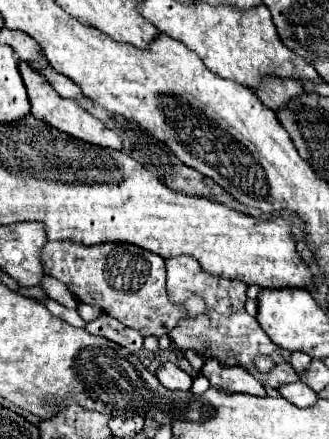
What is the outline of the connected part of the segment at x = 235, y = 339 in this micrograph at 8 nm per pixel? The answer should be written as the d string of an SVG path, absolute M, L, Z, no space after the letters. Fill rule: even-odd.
M189 256L169 258L165 264L167 264L167 294L169 294L169 298L173 302L181 302L189 294L195 292L195 294L203 296L205 302L209 304L209 314L207 316L181 320L169 332L173 348L177 348L181 352L195 350L203 360L219 360L219 362L223 362L223 366L241 366L241 368L249 370L255 378L259 378L259 382L269 384L275 390L279 386L283 386L283 384L299 380L299 376L291 368L291 364L283 360L281 348L267 338L267 334L261 330L257 318L249 316L245 312L245 300L247 300L247 288L249 288L247 284L243 284L239 280L207 274L199 266L199 262L195 258L189 258ZM257 354L271 356L275 360L275 368L271 372L267 372L267 374L257 372L257 368L253 366L253 358Z

